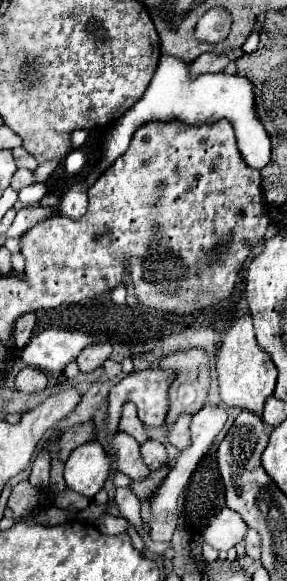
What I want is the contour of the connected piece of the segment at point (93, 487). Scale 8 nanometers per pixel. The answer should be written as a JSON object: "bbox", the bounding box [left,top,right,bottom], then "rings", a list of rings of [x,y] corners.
{"bbox":[64,440,112,498],"rings":[[[94,440],[84,446],[78,446],[70,454],[64,468],[64,480],[74,492],[92,498],[102,490],[104,482],[110,478],[110,470],[112,460],[108,452],[100,442]]]}

